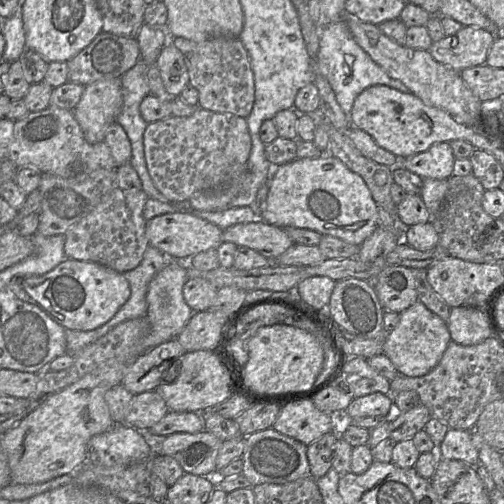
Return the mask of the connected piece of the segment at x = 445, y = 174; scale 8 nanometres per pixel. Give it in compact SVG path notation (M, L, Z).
M441 142L435 143L425 152L398 159L397 166L403 166L423 179L449 179L453 173L454 161L450 144Z

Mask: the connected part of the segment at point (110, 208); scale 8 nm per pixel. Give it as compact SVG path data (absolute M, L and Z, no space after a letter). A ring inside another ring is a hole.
M116 188L81 221L64 234L64 252L67 258L103 265L119 273L135 269L142 262L149 246L146 236L147 221L143 216L149 197L142 190Z

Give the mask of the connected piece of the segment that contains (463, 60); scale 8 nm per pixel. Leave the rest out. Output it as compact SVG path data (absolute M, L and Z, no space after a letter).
M463 26L455 34L433 42L428 51L437 62L462 71L485 64L495 38L492 30Z

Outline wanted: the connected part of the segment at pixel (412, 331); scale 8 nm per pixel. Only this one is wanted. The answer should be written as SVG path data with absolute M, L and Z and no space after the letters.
M418 300L400 313L394 330L385 333L383 353L391 360L398 374L420 377L429 373L439 363L450 341L447 322Z

